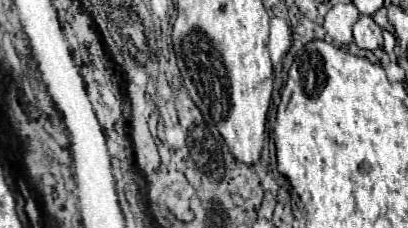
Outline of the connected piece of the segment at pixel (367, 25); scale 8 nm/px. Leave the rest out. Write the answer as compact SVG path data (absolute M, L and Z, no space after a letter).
M359 16L357 22L353 24L353 38L355 44L363 50L375 50L383 46L383 34L381 28L373 22L371 16Z

